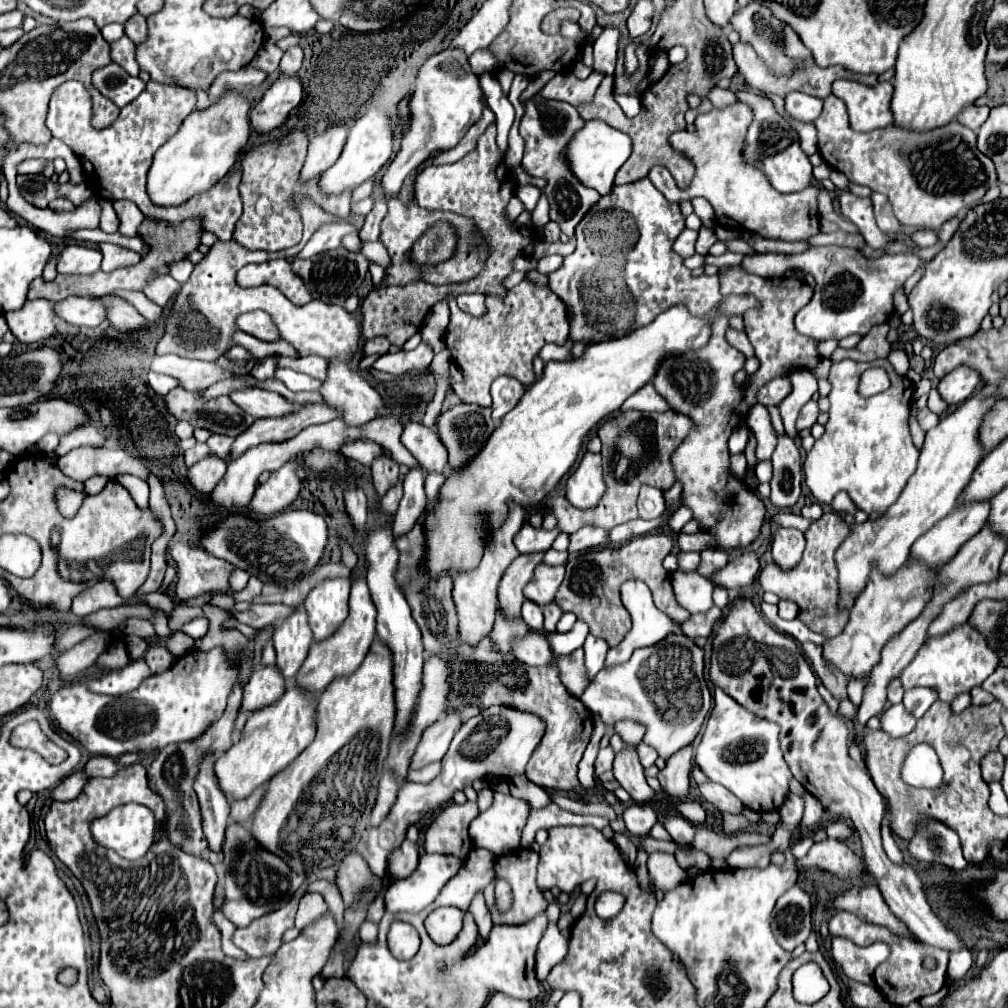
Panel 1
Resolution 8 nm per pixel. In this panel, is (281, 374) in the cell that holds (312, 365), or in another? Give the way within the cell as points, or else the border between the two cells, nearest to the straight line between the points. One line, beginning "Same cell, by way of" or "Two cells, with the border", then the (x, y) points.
Two cells, with the border (278, 366), (292, 368), (292, 370), (295, 370), (296, 372), (307, 374), (312, 378), (316, 378), (316, 380), (319, 380), (320, 382), (324, 382)

